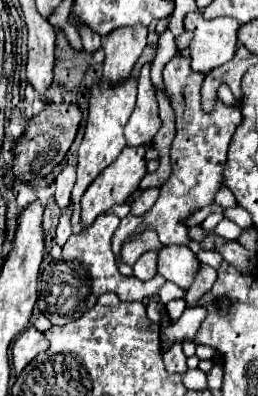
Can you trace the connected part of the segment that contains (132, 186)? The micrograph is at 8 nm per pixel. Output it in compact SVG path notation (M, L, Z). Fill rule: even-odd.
M126 147L116 161L112 161L86 189L82 197L82 227L88 227L94 223L94 219L100 213L106 213L114 203L126 203L126 199L132 195L132 191L138 189L140 179L146 175L146 159L144 159L146 147Z

